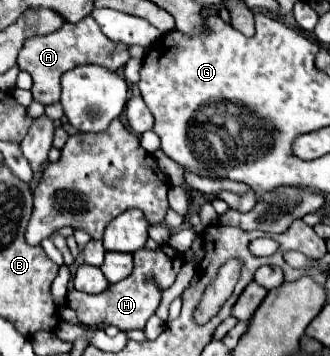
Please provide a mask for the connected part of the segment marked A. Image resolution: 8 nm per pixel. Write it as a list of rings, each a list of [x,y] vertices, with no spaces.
[[[85,17],[79,23],[63,23],[63,27],[57,29],[55,33],[37,35],[37,37],[27,39],[19,53],[17,63],[23,65],[23,69],[27,73],[31,73],[31,77],[33,77],[33,87],[31,87],[33,99],[43,105],[51,105],[51,103],[59,101],[59,93],[61,93],[59,79],[65,71],[71,71],[81,63],[83,65],[101,65],[109,71],[119,71],[127,63],[127,59],[129,59],[127,45],[117,45],[117,43],[109,41],[101,33],[99,25],[91,17]]]

